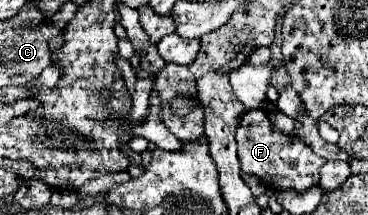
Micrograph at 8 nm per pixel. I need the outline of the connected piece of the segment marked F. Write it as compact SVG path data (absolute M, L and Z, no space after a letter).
M250 110L240 120L240 126L236 130L236 142L238 142L238 158L240 158L240 170L244 174L254 174L262 182L266 182L272 190L296 190L304 192L318 184L320 180L320 168L326 162L324 158L316 156L308 146L304 146L296 136L286 136L280 132L274 132L268 120L268 114L264 110Z

